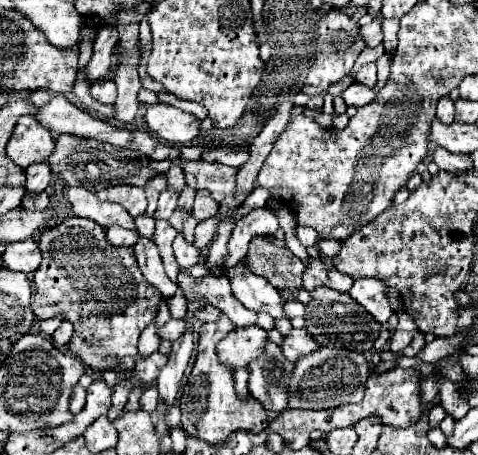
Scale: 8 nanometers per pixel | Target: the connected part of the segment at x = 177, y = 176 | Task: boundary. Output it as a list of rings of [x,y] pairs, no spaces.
[[[172,165],[166,173],[160,173],[166,178],[166,188],[174,191],[182,191],[186,186],[185,176],[182,169]]]

